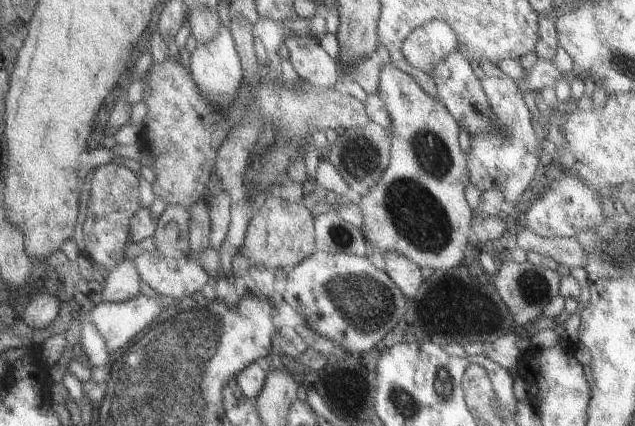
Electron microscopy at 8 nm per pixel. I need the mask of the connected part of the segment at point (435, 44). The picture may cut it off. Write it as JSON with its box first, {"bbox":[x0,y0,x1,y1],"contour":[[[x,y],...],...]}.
{"bbox":[400,20,457,77],"contour":[[[431,20],[411,30],[401,42],[400,52],[403,59],[413,68],[431,77],[433,66],[441,61],[450,51],[457,49],[454,31],[441,20]]]}

